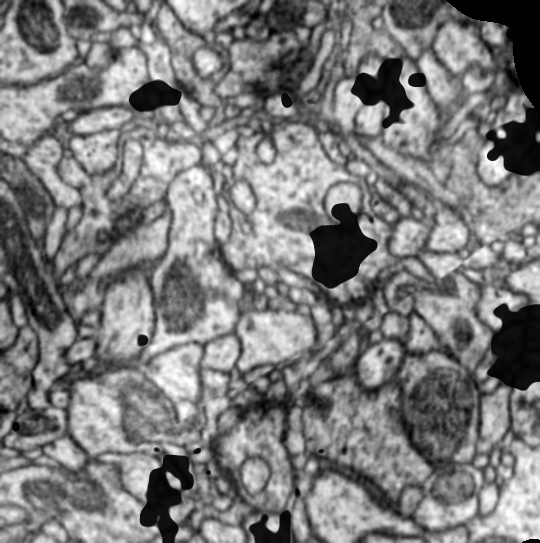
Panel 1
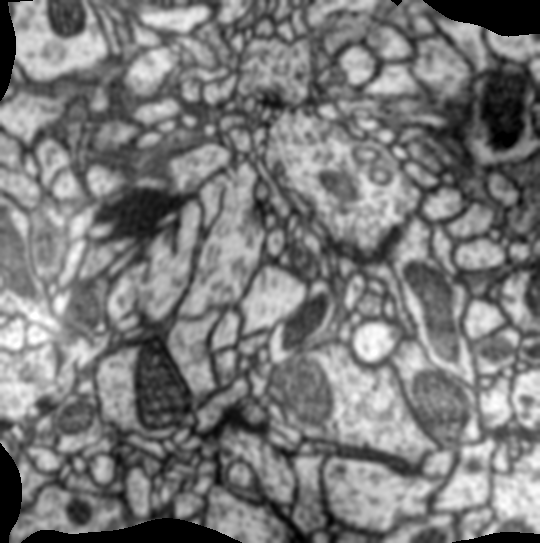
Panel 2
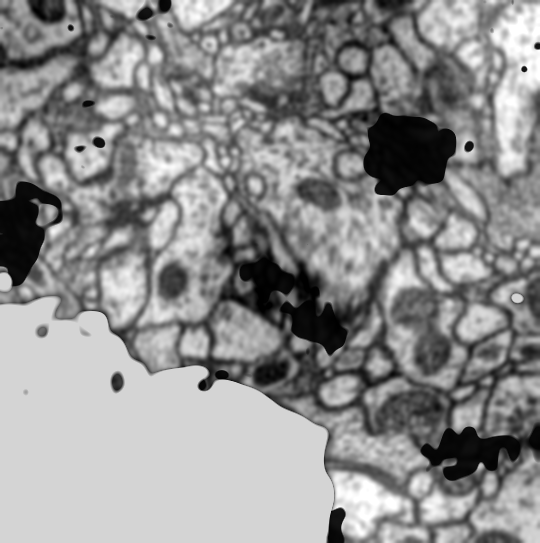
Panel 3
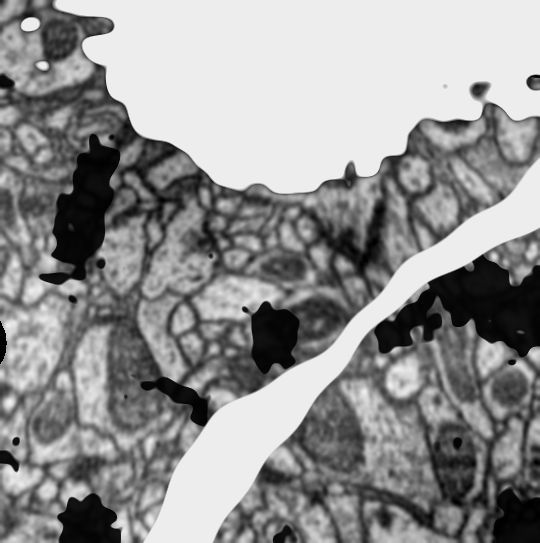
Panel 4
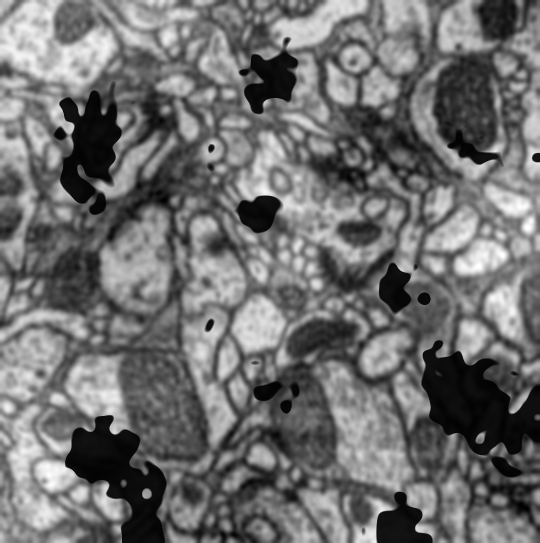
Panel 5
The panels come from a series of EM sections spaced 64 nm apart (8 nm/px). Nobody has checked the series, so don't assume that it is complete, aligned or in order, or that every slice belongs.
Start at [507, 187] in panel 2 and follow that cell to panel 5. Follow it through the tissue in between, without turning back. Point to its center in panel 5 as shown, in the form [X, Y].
[514, 205]

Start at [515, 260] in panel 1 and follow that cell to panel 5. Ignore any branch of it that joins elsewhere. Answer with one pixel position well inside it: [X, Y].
[520, 247]

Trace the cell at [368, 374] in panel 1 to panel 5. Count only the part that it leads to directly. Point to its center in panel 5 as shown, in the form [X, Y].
[385, 350]

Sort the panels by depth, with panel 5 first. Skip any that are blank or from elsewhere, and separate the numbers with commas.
5, 4, 2, 3, 1

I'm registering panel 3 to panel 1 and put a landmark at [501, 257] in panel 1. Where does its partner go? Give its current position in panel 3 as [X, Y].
[491, 271]

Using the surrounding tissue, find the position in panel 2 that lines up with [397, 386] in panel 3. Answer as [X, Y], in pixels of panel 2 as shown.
[420, 358]

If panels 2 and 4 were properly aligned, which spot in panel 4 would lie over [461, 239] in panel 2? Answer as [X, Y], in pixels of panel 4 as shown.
[437, 223]

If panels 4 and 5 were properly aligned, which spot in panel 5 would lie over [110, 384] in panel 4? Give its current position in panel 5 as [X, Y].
[133, 412]

